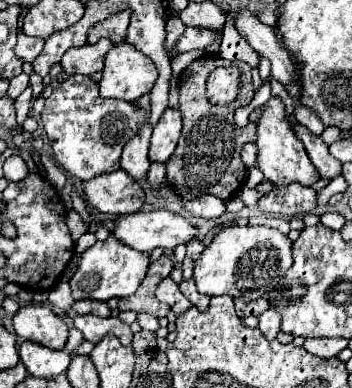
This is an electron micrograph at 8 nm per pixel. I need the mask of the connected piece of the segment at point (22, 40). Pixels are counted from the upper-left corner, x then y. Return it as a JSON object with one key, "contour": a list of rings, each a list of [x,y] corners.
{"contour":[[[18,29],[18,43],[16,43],[16,55],[22,59],[22,61],[28,61],[32,63],[38,53],[42,51],[44,47],[44,41],[42,39],[32,39],[28,35],[24,35],[22,29]]]}

